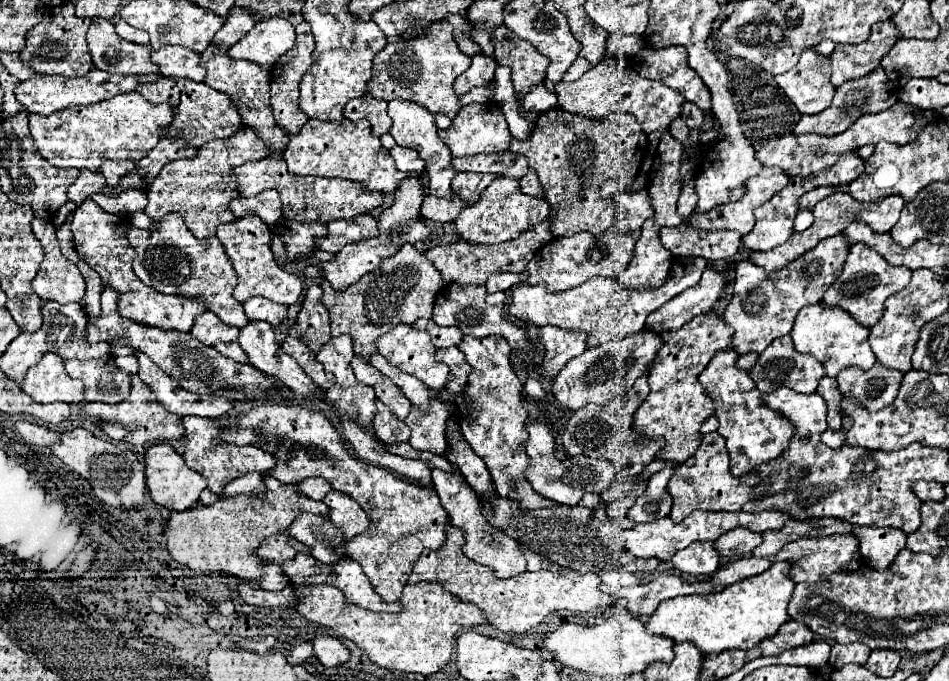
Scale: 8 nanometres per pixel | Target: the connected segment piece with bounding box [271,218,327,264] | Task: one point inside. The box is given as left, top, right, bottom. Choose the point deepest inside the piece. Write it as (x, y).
(299, 237)

